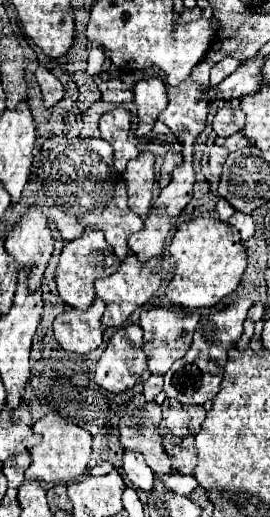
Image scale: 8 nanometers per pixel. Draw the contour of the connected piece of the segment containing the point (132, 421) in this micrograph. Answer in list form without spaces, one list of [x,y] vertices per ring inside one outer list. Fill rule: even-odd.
[[[136,393],[118,425],[122,449],[142,453],[156,475],[172,473],[172,463],[162,449],[162,437],[158,433],[160,419],[160,405],[156,401],[144,401],[144,395]]]

